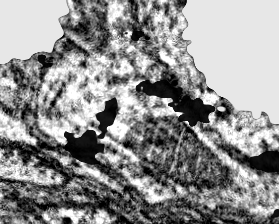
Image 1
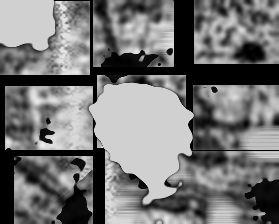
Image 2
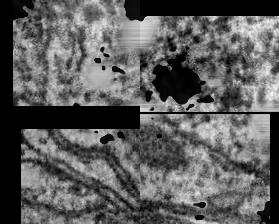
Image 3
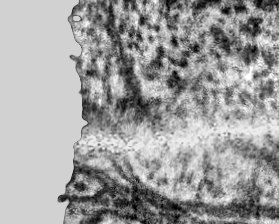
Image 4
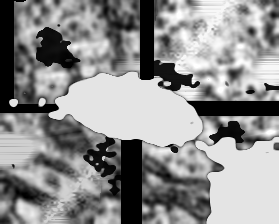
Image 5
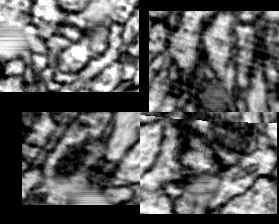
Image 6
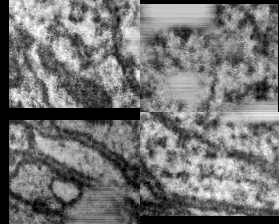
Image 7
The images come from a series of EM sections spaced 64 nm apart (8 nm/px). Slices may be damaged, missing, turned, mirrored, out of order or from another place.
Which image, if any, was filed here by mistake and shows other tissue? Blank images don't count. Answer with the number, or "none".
6

